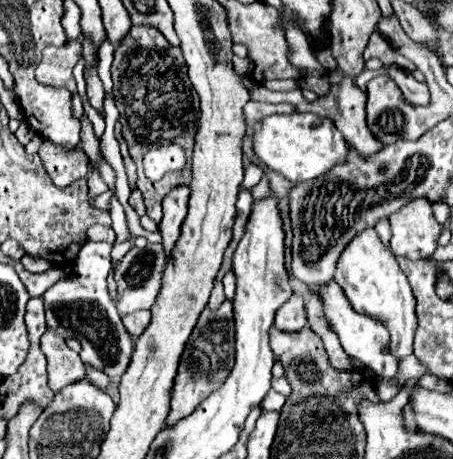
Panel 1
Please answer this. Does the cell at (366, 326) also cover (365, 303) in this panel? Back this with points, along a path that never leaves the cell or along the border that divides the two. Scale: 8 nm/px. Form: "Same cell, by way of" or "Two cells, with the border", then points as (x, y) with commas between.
Two cells, with the border (333, 280), (344, 290), (345, 296), (351, 301), (352, 307), (358, 313), (369, 315), (384, 323), (390, 332), (389, 352), (399, 361)

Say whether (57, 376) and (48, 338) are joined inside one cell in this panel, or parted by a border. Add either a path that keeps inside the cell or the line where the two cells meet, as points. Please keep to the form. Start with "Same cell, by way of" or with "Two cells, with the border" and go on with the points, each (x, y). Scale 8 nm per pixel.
Same cell, by way of (56, 357)

